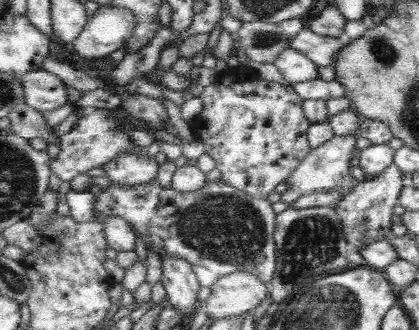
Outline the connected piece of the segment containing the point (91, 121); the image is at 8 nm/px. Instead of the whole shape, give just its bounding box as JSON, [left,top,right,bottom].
[52,108,143,182]

